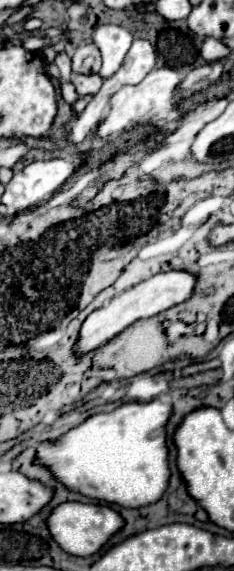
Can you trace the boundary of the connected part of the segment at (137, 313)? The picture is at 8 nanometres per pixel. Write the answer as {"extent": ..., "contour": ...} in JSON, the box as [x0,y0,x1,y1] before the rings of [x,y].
{"extent":[74,271,198,357],"contour":[[[166,271],[166,273],[156,273],[154,277],[130,287],[128,291],[114,297],[110,303],[106,303],[100,309],[92,311],[84,319],[84,323],[82,323],[80,331],[78,331],[78,341],[74,343],[74,355],[82,357],[82,355],[106,345],[110,339],[114,339],[118,333],[122,333],[134,321],[154,317],[154,315],[158,315],[158,313],[162,313],[162,311],[166,311],[166,309],[170,309],[174,305],[184,303],[186,299],[192,297],[196,281],[198,281],[198,277],[188,273],[188,271]]]}

